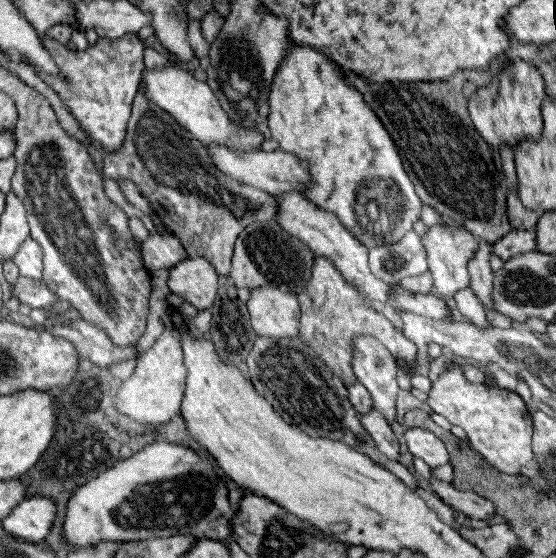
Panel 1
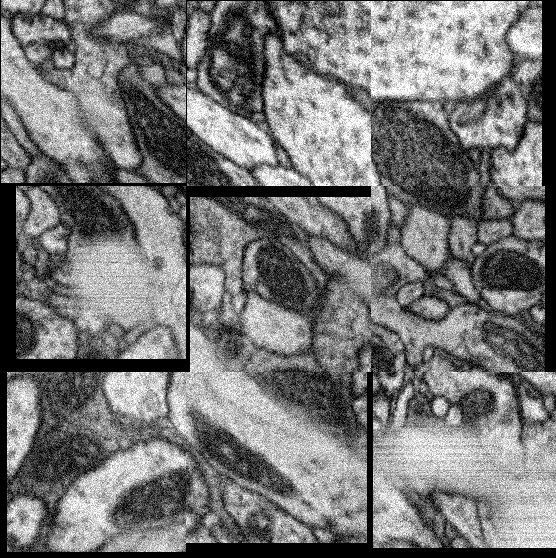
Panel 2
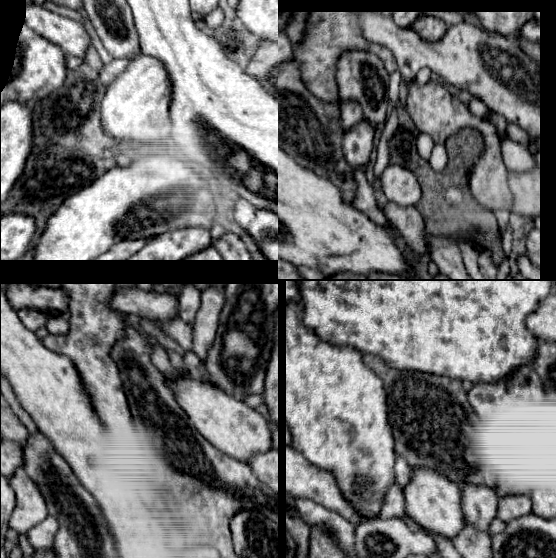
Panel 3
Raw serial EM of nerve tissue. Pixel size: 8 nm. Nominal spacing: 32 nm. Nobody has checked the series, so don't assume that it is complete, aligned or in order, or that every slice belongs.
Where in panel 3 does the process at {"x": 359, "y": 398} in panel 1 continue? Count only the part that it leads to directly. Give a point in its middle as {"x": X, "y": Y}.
{"x": 351, "y": 113}

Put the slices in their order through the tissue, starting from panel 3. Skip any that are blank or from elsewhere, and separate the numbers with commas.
3, 2, 1

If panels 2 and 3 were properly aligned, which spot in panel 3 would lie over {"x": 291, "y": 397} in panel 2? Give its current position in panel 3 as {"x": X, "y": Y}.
{"x": 285, "y": 140}

